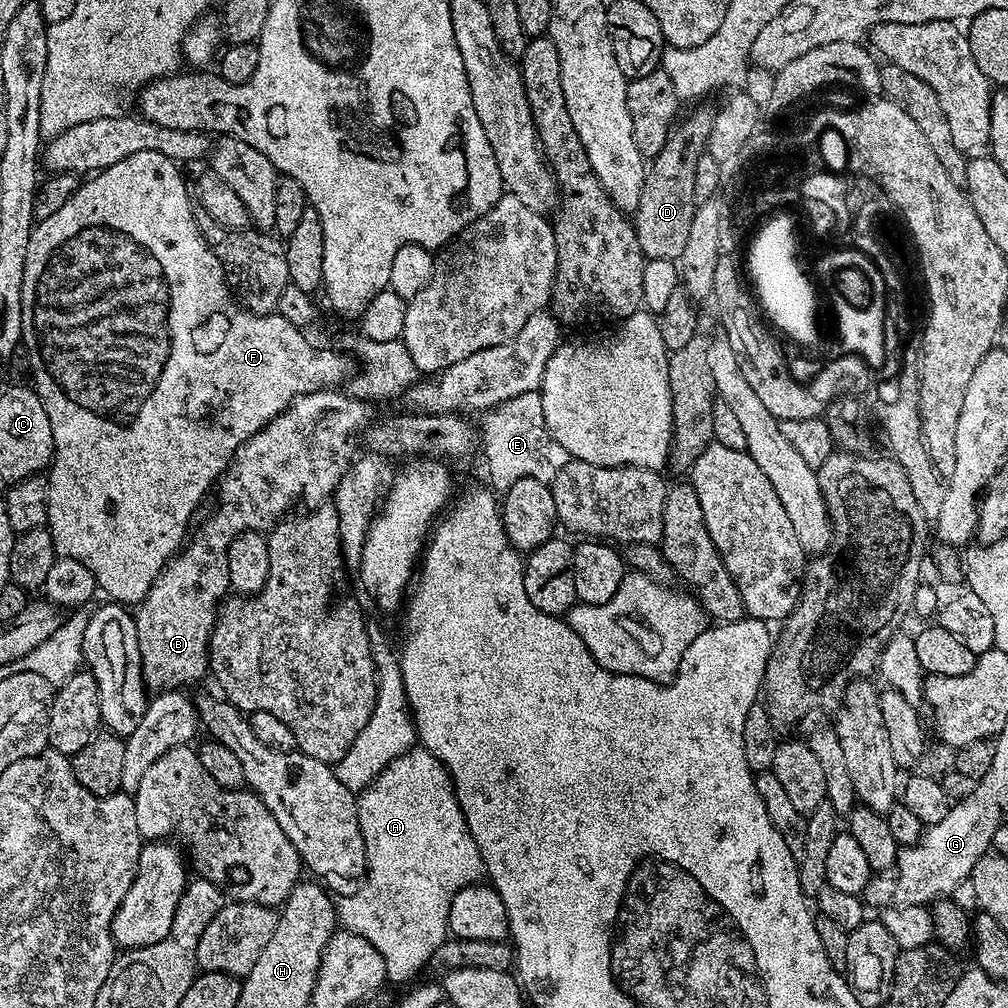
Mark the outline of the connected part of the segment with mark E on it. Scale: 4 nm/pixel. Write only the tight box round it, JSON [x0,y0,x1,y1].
[478,391,569,494]

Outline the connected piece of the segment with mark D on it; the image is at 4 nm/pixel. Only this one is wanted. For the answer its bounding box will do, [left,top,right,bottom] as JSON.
[634,107,714,261]

